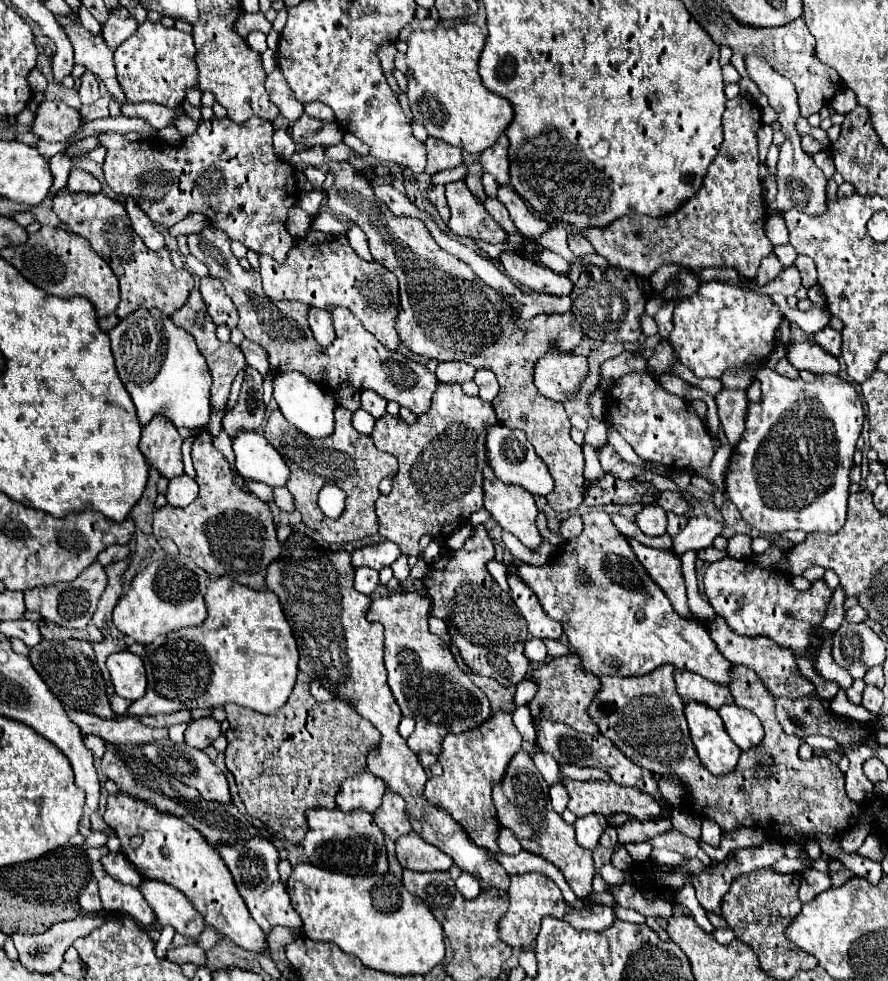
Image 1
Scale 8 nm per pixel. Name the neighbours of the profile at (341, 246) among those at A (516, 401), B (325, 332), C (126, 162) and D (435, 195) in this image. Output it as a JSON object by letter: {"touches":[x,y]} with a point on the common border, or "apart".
{"A":{"touches":[398,297]},"B":{"touches":[318,307]},"C":{"touches":[275,259]},"D":"apart"}

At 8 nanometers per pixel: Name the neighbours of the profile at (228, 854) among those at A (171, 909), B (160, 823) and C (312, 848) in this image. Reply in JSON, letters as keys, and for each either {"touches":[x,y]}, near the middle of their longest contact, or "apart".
{"A":"apart","B":{"touches":[239,892]},"C":"apart"}

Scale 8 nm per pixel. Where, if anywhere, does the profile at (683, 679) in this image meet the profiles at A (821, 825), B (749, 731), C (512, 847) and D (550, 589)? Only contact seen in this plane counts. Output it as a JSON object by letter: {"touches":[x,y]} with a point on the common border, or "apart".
{"A":{"touches":[675,690]},"B":{"touches":[724,705]},"C":"apart","D":{"touches":[702,676]}}

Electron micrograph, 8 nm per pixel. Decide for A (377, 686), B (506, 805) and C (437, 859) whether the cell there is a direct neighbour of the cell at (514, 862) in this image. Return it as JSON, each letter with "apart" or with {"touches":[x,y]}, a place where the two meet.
{"A":{"touches":[500,864]},"B":{"touches":[557,869]},"C":"apart"}

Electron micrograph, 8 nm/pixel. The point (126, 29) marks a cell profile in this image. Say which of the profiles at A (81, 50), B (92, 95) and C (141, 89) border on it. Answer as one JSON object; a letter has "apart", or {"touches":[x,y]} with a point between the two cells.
{"A":{"touches":[105,42]},"B":"apart","C":{"touches":[126,39]}}

